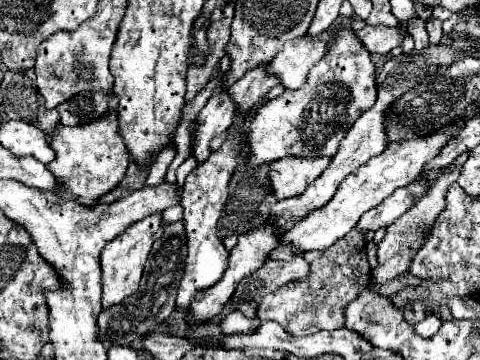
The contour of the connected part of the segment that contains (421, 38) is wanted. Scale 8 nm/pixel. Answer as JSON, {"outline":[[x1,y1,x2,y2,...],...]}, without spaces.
{"outline":[[420,18,412,20,410,34,412,34,412,38,414,38,414,44,416,44,414,50,416,50,416,52,428,48,428,32,426,32,426,28,424,28,424,20,420,20]]}

